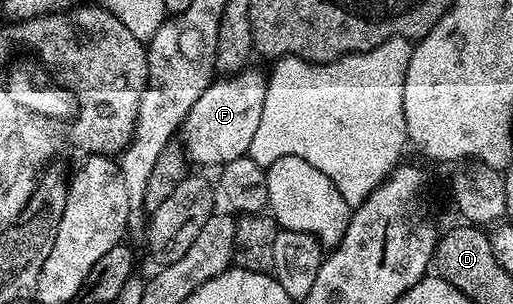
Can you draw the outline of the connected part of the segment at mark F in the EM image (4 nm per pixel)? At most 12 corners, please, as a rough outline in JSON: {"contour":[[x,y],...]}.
{"contour":[[221,76],[182,126],[191,164],[247,154],[268,77]]}

